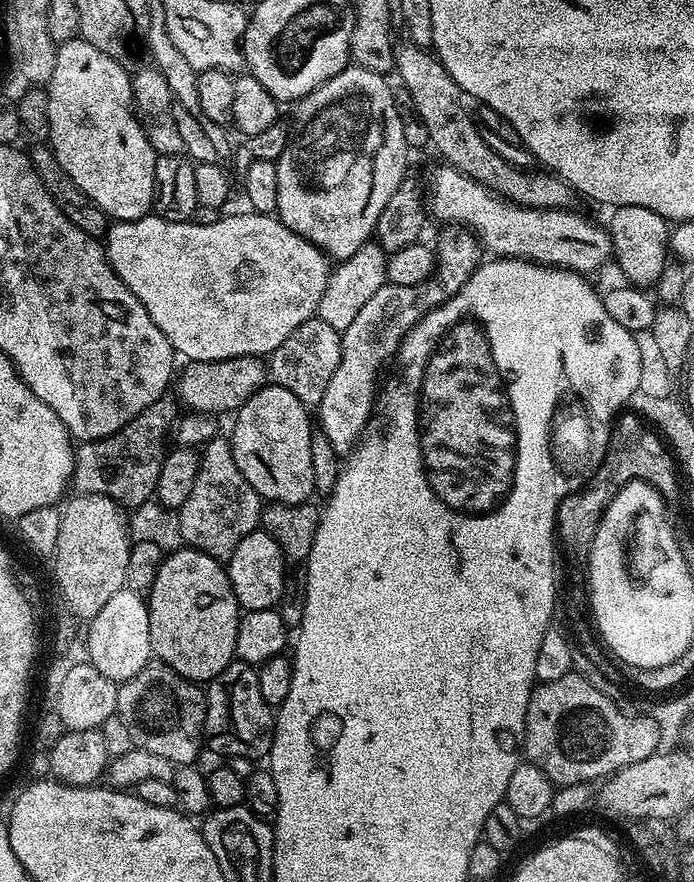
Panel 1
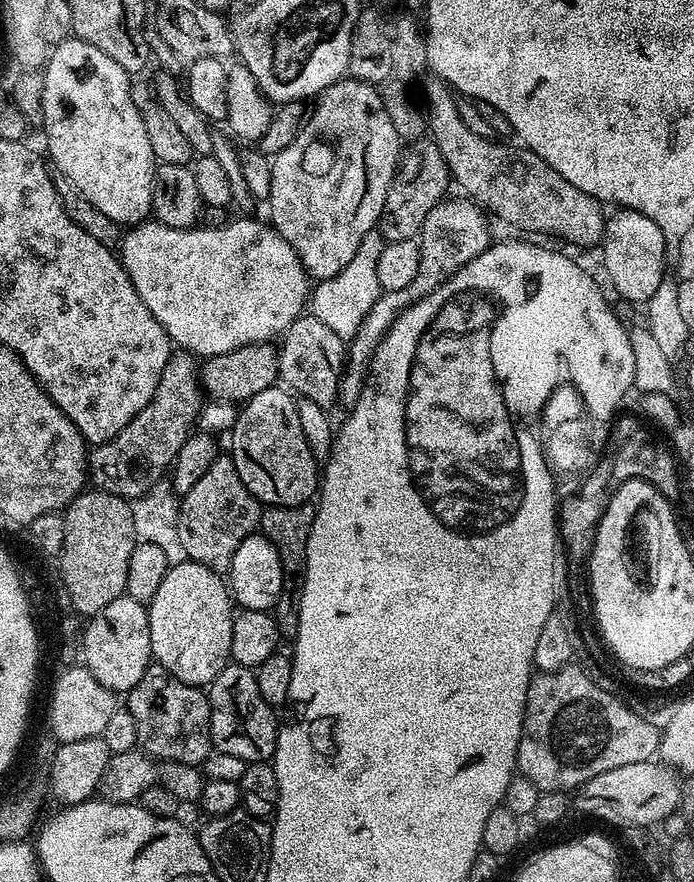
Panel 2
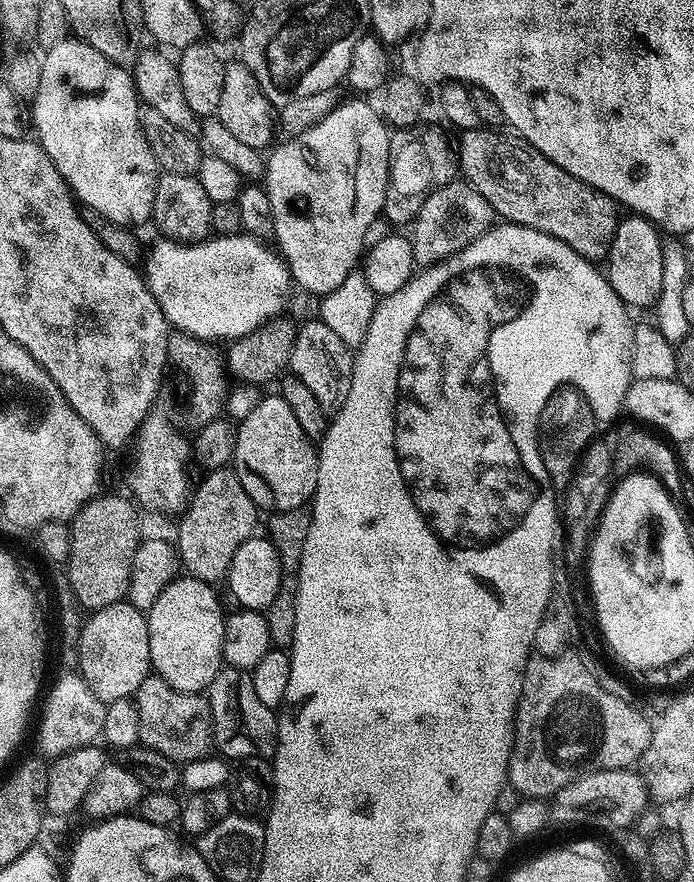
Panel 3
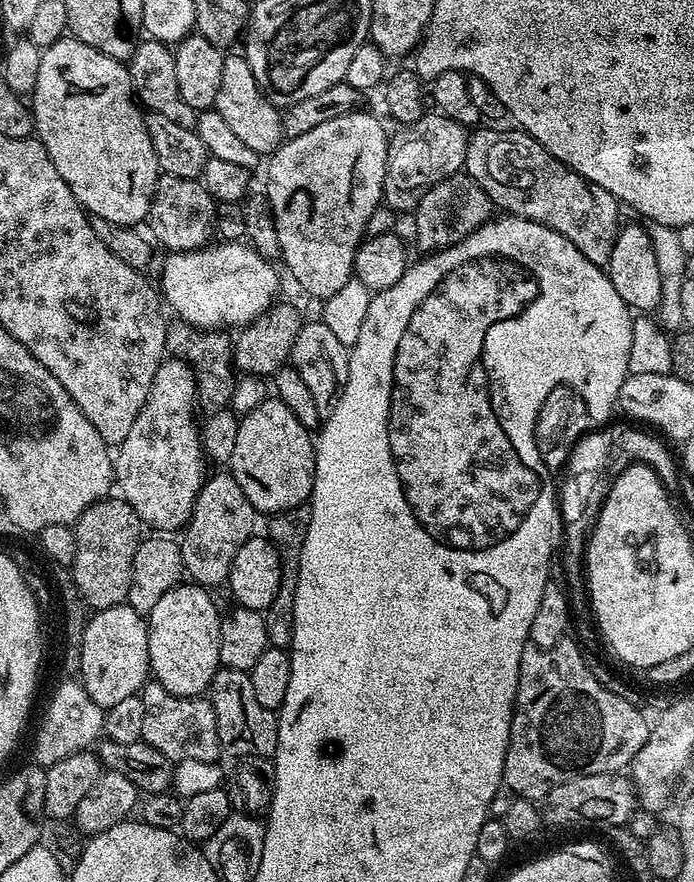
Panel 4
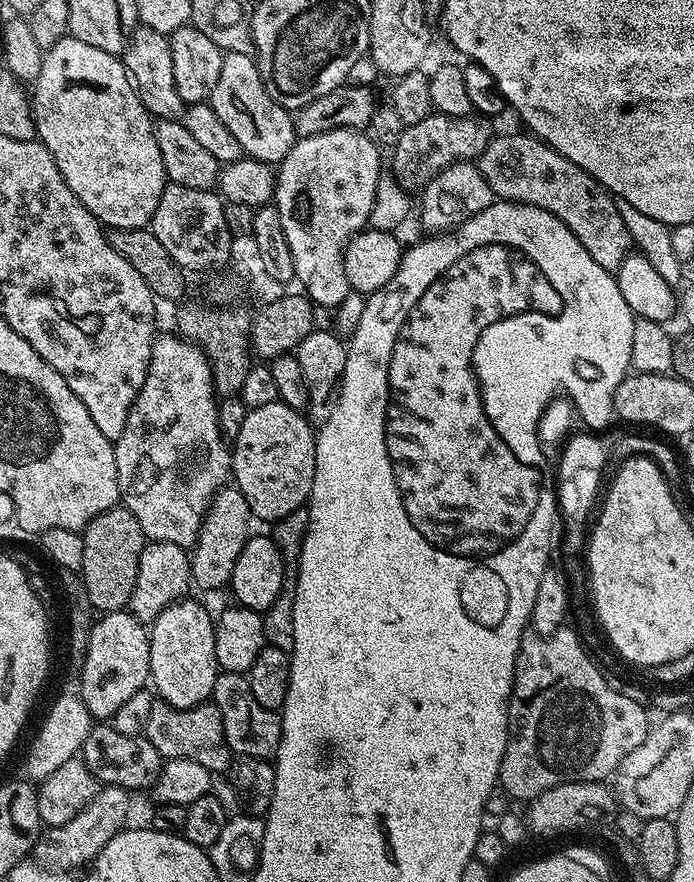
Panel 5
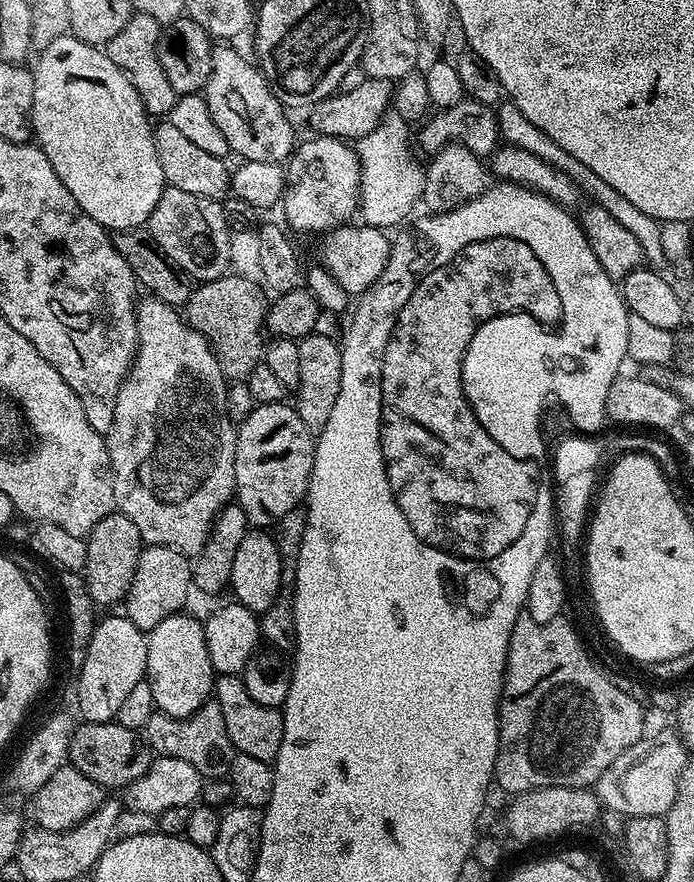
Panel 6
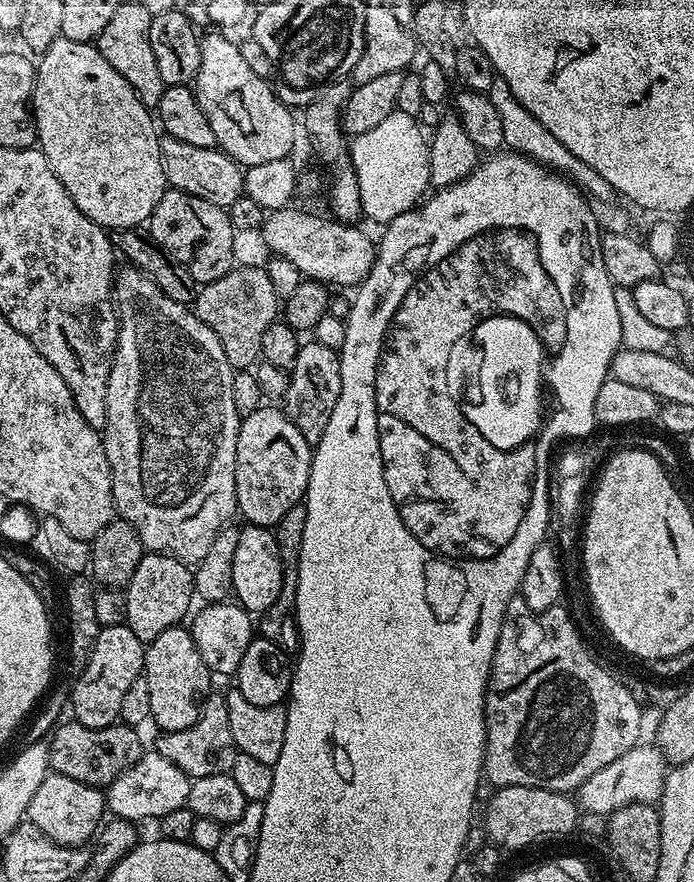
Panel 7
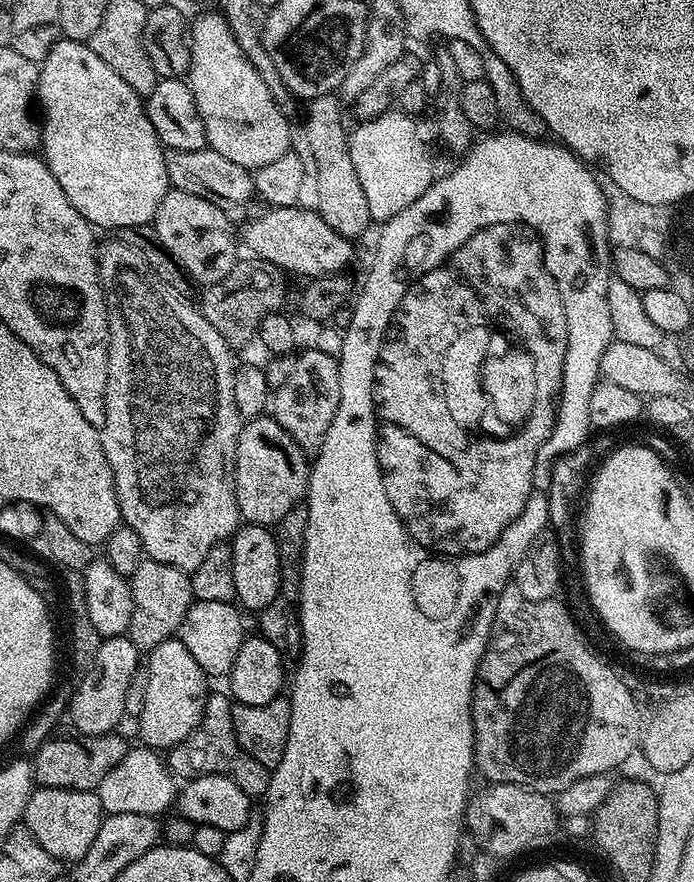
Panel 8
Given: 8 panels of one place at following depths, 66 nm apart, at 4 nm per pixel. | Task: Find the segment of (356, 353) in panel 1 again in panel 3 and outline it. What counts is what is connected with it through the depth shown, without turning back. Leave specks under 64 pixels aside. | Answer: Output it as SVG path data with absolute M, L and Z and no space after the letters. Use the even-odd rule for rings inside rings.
M454 179L446 186L434 190L434 194L430 194L426 202L422 202L410 225L412 253L417 265L440 264L446 258L458 254L463 248L470 246L470 242L486 234L496 219L496 211L490 206L490 202L486 202L486 198L482 198L482 194L478 194L478 190L474 190L474 186L463 179Z

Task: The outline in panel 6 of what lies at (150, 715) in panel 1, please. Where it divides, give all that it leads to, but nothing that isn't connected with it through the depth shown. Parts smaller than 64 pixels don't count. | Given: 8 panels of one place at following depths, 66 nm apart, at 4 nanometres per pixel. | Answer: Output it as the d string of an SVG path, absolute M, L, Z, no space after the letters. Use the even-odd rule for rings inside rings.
M210 698L194 714L186 718L174 718L170 714L157 711L142 729L149 748L157 757L169 756L190 762L204 778L224 778L232 771L232 759L237 756L236 747L226 734L226 721L222 719L222 706L215 698Z

